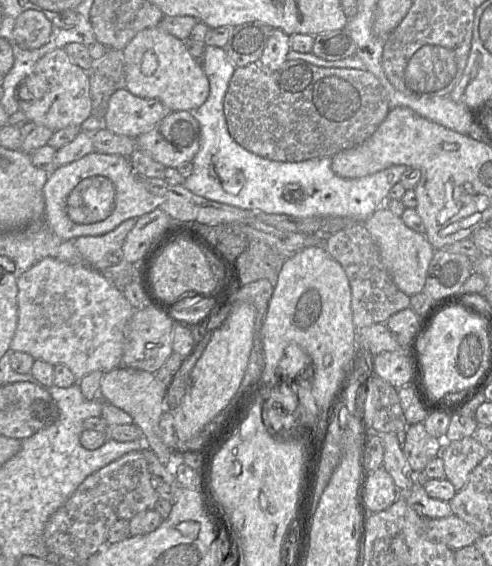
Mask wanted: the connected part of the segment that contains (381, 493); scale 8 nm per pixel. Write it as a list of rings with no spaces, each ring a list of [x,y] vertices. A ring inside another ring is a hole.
[[[383,466],[371,471],[361,494],[361,506],[367,517],[389,508],[399,497],[392,477]]]

